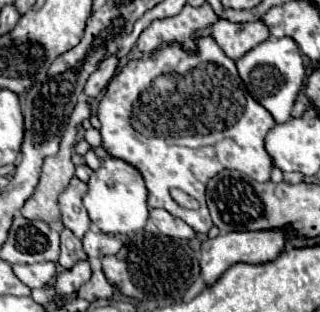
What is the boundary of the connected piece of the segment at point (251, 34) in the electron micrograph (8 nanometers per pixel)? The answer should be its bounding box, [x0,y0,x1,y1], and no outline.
[212,20,270,60]

